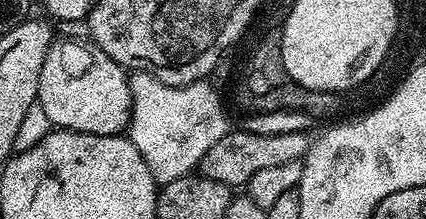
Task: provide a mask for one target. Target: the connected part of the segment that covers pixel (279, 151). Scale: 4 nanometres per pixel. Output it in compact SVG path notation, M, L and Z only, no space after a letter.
M229 130L206 154L202 154L199 175L210 178L214 182L222 182L229 186L247 185L258 170L269 166L279 166L282 162L303 160L308 153L309 138L304 132L287 132L286 134L250 134L239 130Z

